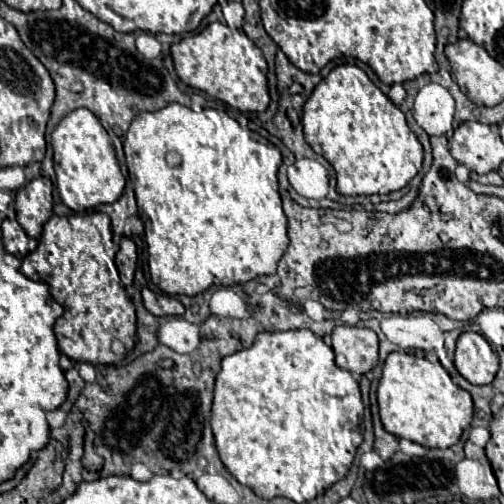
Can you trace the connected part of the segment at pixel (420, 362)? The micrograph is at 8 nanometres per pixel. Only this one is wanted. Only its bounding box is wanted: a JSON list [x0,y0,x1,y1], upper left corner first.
[377,352,473,448]

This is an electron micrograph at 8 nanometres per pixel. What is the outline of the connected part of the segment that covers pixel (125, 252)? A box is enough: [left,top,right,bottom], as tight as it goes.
[115,238,137,286]

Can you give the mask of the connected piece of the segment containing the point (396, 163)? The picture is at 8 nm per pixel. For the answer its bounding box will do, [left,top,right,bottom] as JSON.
[303,64,423,196]

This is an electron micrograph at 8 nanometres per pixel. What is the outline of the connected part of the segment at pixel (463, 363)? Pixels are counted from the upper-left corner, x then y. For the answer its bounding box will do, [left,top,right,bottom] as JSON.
[455,330,499,384]

